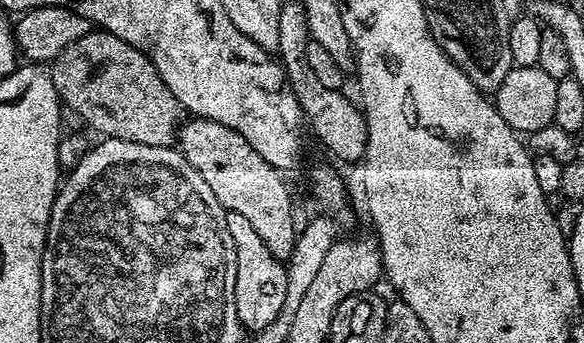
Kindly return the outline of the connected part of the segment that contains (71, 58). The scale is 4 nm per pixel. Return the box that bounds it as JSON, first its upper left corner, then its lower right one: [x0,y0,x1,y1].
[51,30,181,148]

